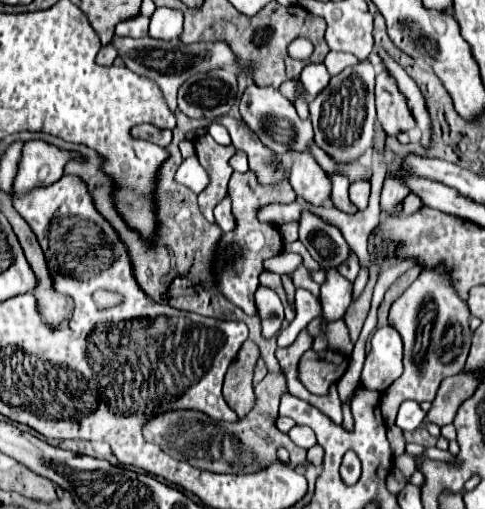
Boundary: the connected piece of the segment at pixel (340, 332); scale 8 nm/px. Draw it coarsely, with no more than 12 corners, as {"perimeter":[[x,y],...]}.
{"perimeter":[[332,321],[324,331],[328,347],[350,355],[354,343],[344,323]]}

